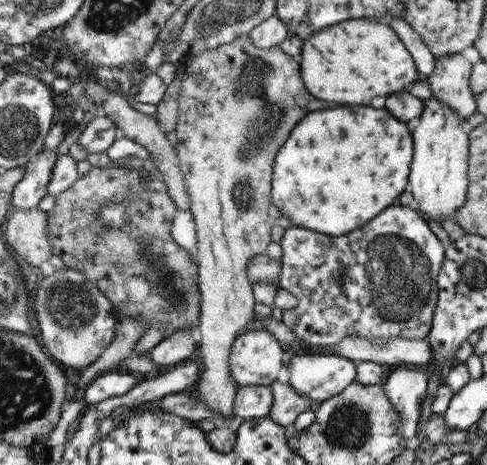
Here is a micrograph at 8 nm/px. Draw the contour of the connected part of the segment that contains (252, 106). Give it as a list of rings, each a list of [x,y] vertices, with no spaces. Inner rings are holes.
[[[246,34],[237,38],[235,41],[225,46],[217,46],[210,51],[205,50],[203,53],[192,57],[188,61],[183,61],[178,66],[180,71],[178,72],[179,79],[181,79],[181,88],[179,88],[178,96],[178,120],[176,123],[176,136],[178,139],[178,146],[176,147],[176,155],[178,156],[177,162],[180,164],[180,170],[183,172],[185,189],[189,194],[191,200],[191,207],[189,211],[193,214],[193,221],[195,223],[195,232],[197,238],[198,247],[198,281],[200,284],[200,293],[202,294],[202,301],[200,305],[200,319],[199,319],[199,333],[201,333],[201,341],[198,343],[199,349],[201,350],[200,358],[200,374],[197,382],[197,399],[200,399],[209,409],[212,409],[219,419],[218,423],[220,426],[231,427],[233,419],[239,419],[236,415],[235,401],[236,393],[239,391],[236,381],[232,378],[232,370],[229,365],[231,359],[232,345],[243,331],[252,327],[255,319],[255,288],[251,279],[248,277],[248,265],[251,260],[256,257],[261,257],[263,251],[267,249],[269,241],[271,241],[272,233],[271,225],[269,225],[269,205],[271,205],[271,167],[273,167],[273,159],[279,151],[279,145],[285,143],[285,139],[289,137],[291,129],[311,111],[319,111],[319,109],[329,109],[331,105],[325,103],[325,101],[319,101],[315,99],[313,95],[309,95],[305,91],[305,85],[301,81],[300,64],[293,60],[293,56],[289,56],[281,50],[279,46],[272,47],[271,49],[259,49],[256,44],[253,44],[251,38]]]

